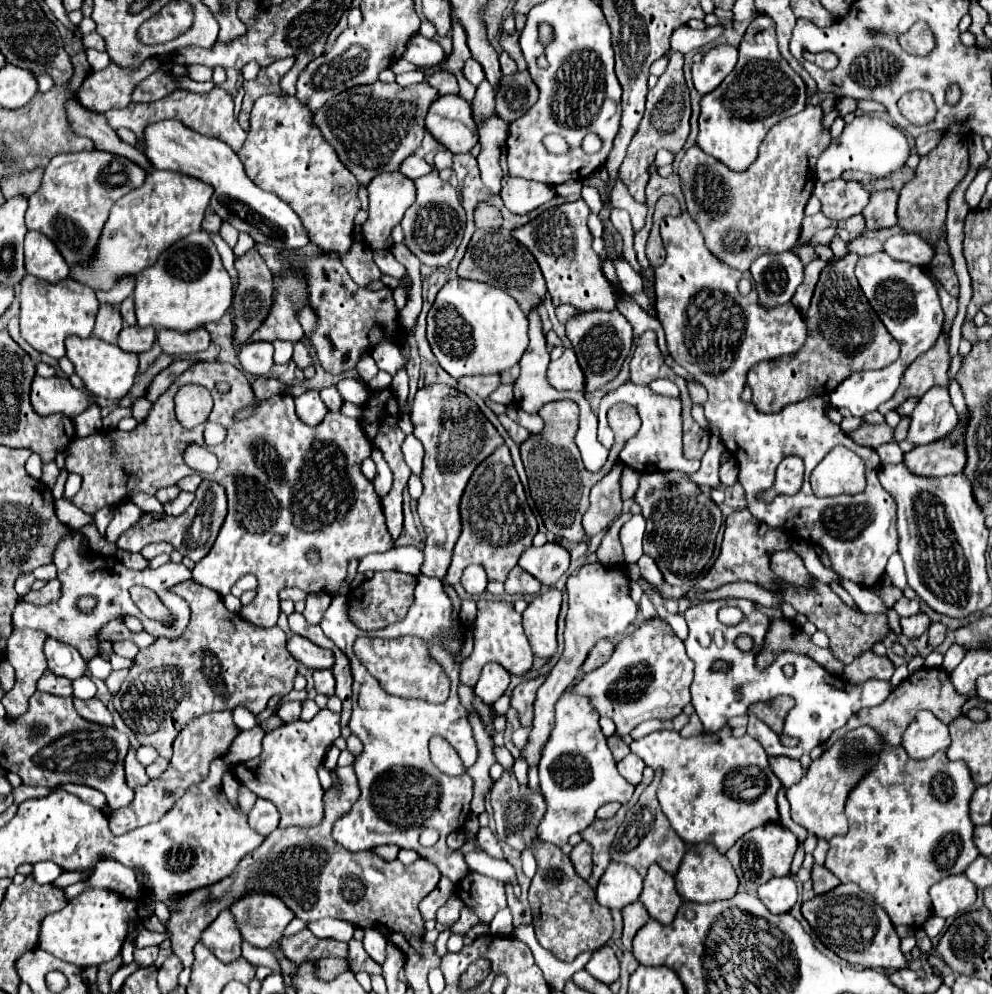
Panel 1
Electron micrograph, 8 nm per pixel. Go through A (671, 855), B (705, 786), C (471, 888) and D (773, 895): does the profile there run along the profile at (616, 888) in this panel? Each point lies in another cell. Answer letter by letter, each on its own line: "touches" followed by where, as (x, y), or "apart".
A: touches (629, 865)
B: apart
C: apart
D: apart

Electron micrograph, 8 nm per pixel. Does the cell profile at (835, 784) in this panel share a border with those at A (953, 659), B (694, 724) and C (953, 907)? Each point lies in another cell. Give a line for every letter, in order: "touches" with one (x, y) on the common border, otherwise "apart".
A: apart
B: apart
C: apart

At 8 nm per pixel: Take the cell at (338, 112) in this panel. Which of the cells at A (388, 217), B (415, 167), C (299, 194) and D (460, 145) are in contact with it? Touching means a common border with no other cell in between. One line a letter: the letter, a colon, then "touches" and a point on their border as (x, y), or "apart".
A: touches (381, 173)
B: touches (405, 159)
C: touches (334, 150)
D: touches (427, 111)

